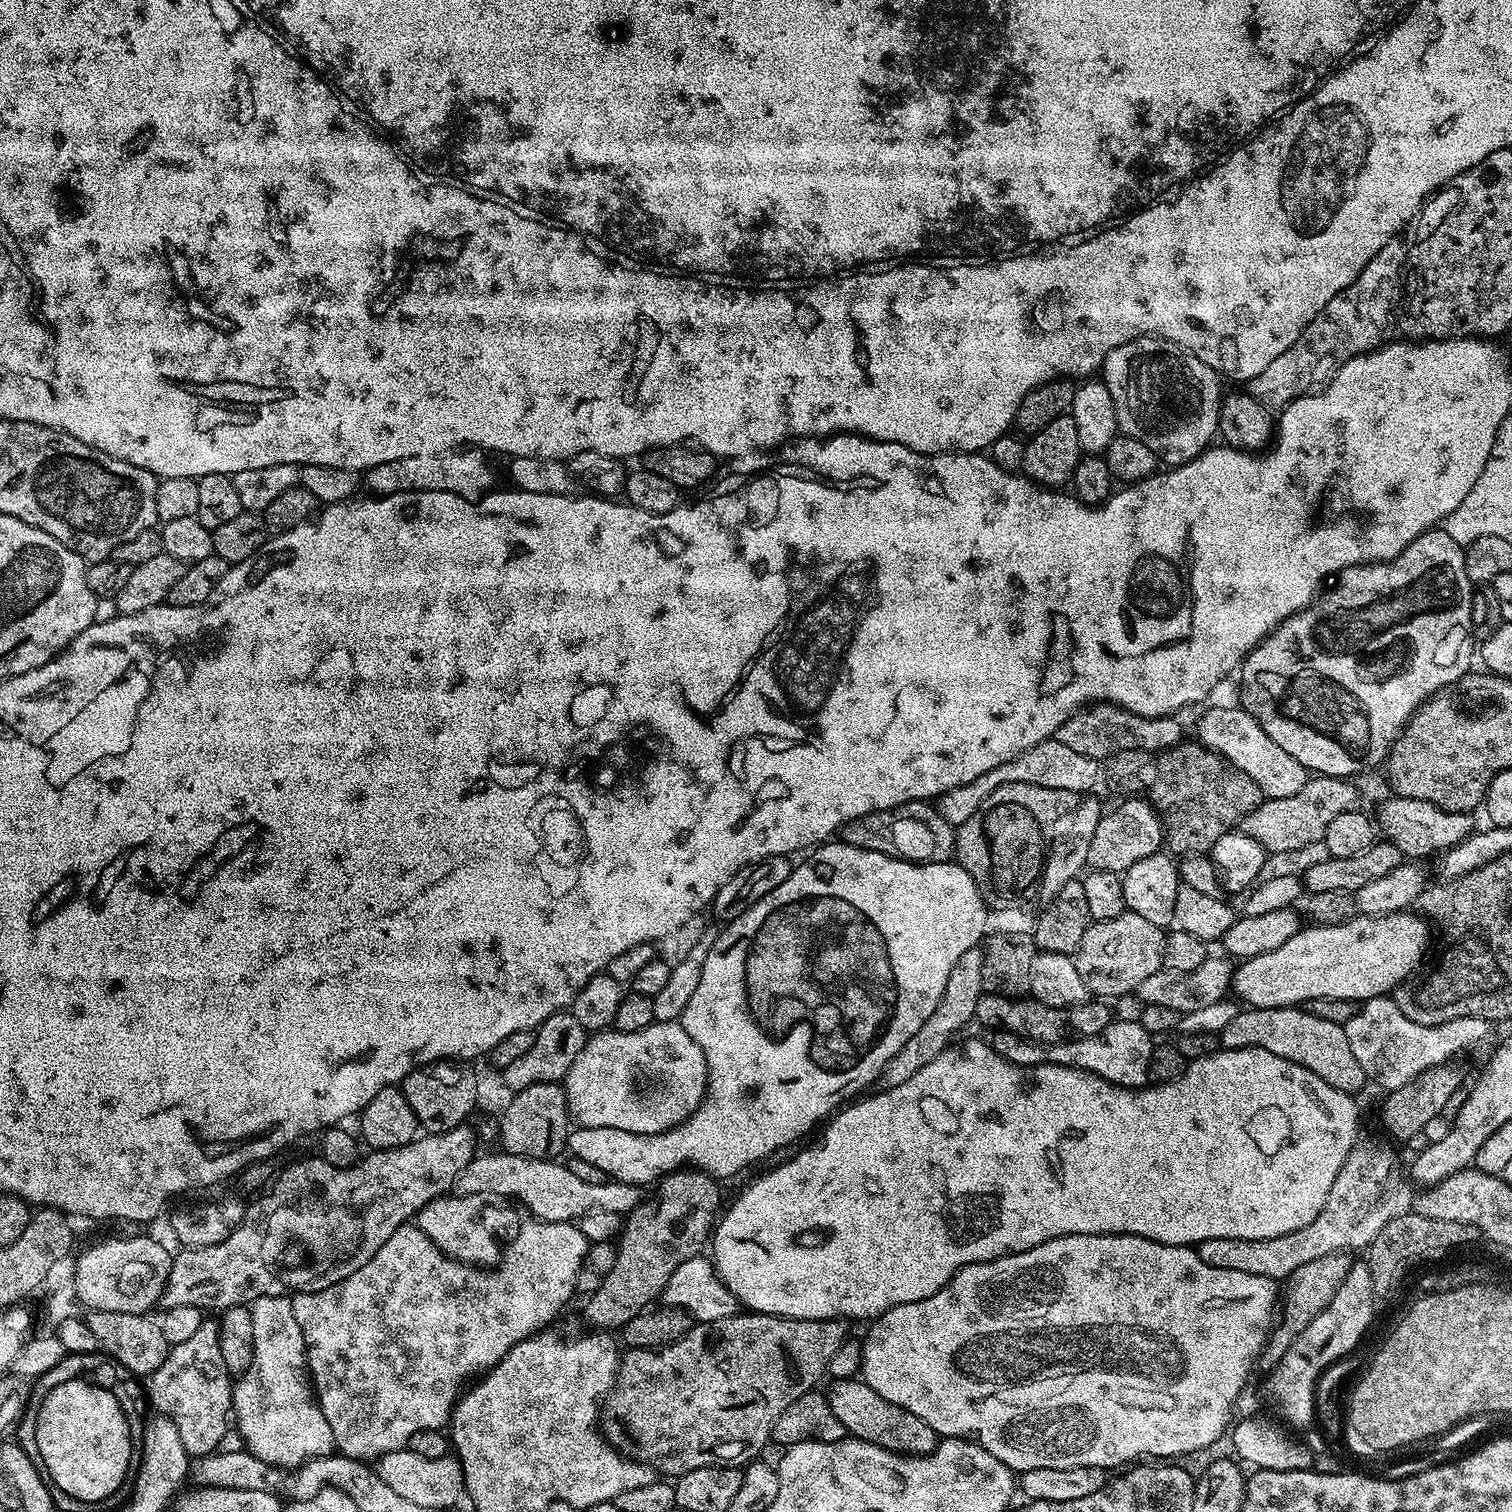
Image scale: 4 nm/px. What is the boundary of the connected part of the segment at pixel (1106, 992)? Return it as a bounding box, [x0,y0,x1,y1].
[1074,910,1165,998]

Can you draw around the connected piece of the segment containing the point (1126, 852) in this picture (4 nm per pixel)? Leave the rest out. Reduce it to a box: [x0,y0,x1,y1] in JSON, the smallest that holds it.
[1088,798,1165,874]

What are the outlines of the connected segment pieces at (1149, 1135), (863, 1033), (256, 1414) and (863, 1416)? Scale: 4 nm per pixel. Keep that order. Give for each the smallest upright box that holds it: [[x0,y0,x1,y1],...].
[[710,1039,1361,1322],[566,842,990,1186],[232,1296,336,1470],[826,1380,938,1456]]

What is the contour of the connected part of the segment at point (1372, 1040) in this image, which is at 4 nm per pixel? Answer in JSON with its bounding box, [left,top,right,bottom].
[1343,995,1490,1090]

